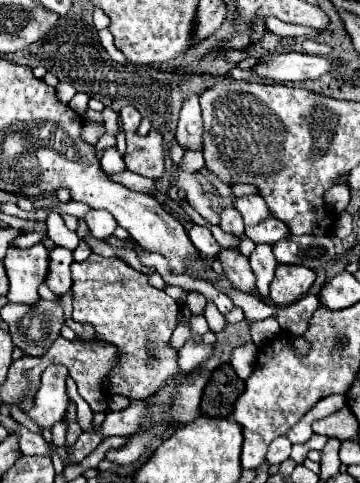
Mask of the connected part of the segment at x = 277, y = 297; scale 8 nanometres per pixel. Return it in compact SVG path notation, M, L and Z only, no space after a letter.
M278 264L276 276L270 284L270 298L276 304L288 304L304 296L314 284L316 274L310 268L294 266L294 264Z

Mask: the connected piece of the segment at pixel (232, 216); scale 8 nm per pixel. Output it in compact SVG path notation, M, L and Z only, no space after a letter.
M228 206L222 214L220 214L220 228L224 232L230 232L234 236L240 236L244 234L244 222L242 222L242 214L234 208L234 206Z

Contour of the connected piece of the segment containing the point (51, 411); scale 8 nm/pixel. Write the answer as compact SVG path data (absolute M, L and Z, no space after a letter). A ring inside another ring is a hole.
M52 364L42 374L42 386L34 396L34 408L26 412L42 430L50 430L56 422L64 418L68 396L66 396L66 378L68 368L64 364Z

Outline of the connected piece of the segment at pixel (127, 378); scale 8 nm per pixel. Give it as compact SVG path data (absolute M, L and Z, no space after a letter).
M90 254L84 262L72 262L72 302L74 302L74 314L72 318L76 322L90 322L96 328L96 338L104 342L112 342L120 348L122 358L108 374L110 386L106 392L110 394L122 394L130 400L146 400L156 390L160 390L166 384L168 376L178 374L176 366L176 350L168 346L168 340L176 328L176 314L180 306L166 294L156 290L148 284L146 276L134 268L130 268L120 258L104 258L98 254Z

